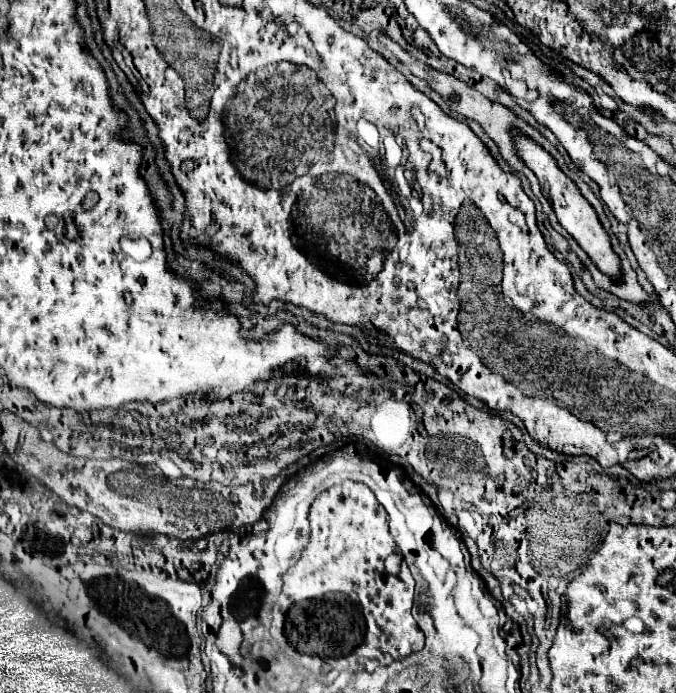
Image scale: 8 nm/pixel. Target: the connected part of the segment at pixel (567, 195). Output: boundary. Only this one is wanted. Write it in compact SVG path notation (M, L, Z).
M516 135L516 147L518 147L518 155L524 159L524 163L534 171L534 175L538 177L540 181L540 187L542 187L542 193L544 197L550 201L560 225L576 239L576 243L588 253L588 257L592 259L592 263L602 271L606 273L610 279L614 281L620 281L622 277L622 269L620 269L620 257L614 253L612 245L610 245L610 237L608 233L604 231L594 207L582 197L582 193L578 191L578 187L574 185L574 181L570 177L566 177L554 157L550 153L546 153L540 145L536 145L532 139L524 137L524 135Z

